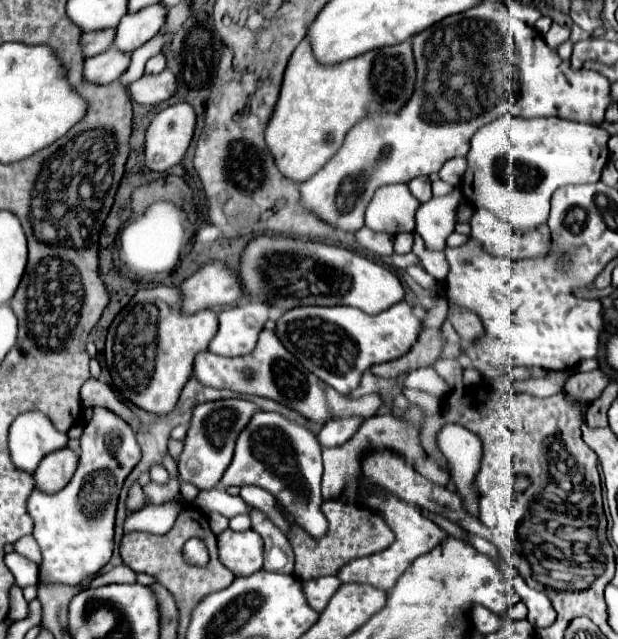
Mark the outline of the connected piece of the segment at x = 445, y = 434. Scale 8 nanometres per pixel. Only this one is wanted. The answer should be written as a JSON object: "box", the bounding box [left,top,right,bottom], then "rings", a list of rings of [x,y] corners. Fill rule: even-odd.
{"box":[438,423,482,515],"rings":[[[450,423],[444,425],[442,431],[438,433],[438,447],[448,459],[452,481],[456,483],[466,509],[472,515],[478,515],[478,495],[474,491],[474,475],[482,459],[480,437],[462,425]]]}

